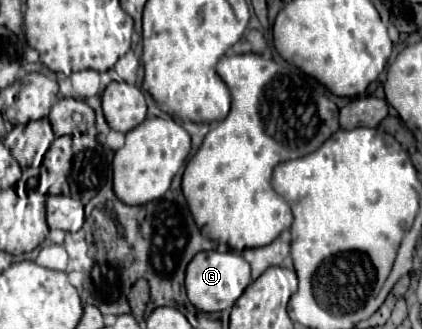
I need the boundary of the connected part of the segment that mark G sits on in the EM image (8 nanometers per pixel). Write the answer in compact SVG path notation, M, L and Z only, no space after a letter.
M203 251L191 259L187 265L185 289L189 301L199 311L225 311L231 309L233 303L241 297L245 287L251 283L251 269L249 263L243 259L241 253L236 251Z

